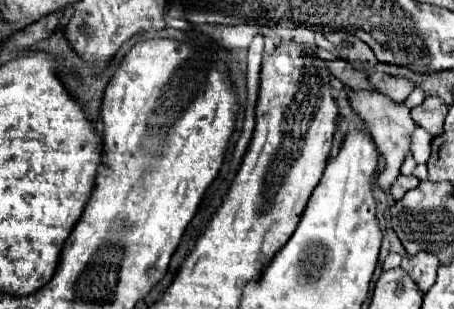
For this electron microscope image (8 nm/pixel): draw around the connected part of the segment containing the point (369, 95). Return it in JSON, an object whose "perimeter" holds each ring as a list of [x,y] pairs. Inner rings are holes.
{"perimeter":[[[348,89],[348,97],[350,97],[352,109],[364,121],[366,129],[370,131],[370,135],[372,135],[378,151],[380,151],[380,155],[386,161],[386,169],[378,175],[376,183],[378,183],[378,187],[382,191],[388,191],[390,185],[394,183],[394,179],[400,175],[400,165],[404,161],[404,155],[410,149],[410,135],[416,129],[416,123],[412,121],[408,107],[390,101],[388,97],[382,97],[380,93],[374,93],[374,91],[352,91],[352,89]]]}

